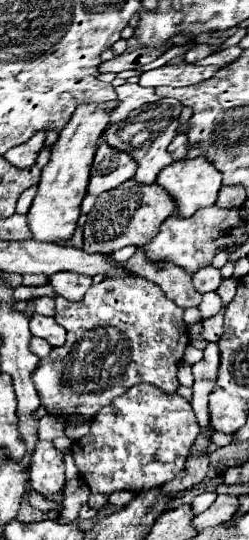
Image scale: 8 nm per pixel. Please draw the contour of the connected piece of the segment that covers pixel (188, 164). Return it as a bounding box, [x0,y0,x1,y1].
[157,157,221,217]

